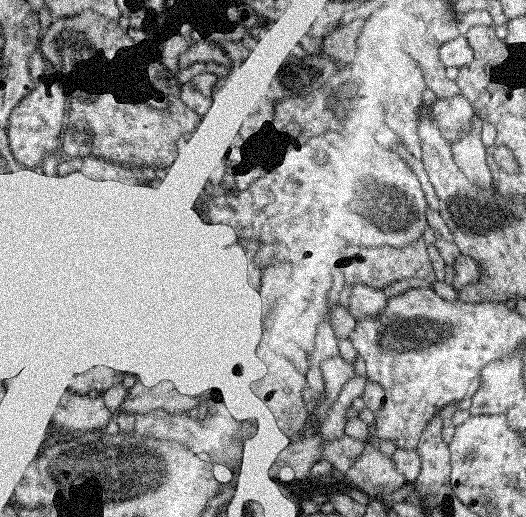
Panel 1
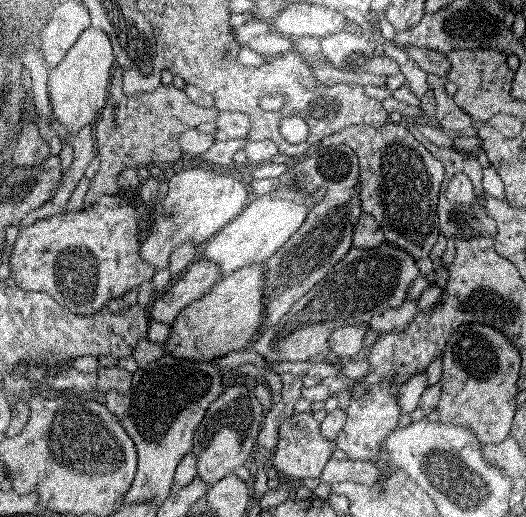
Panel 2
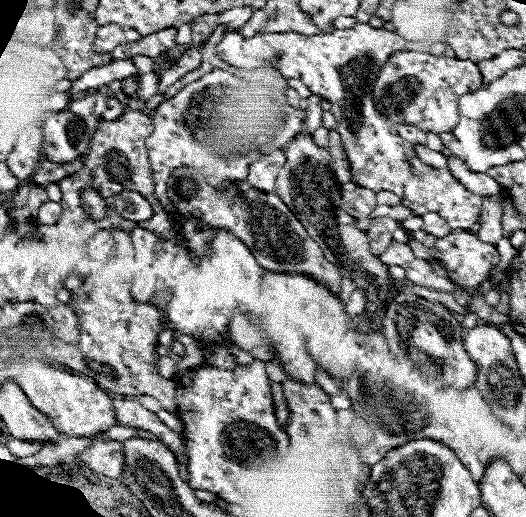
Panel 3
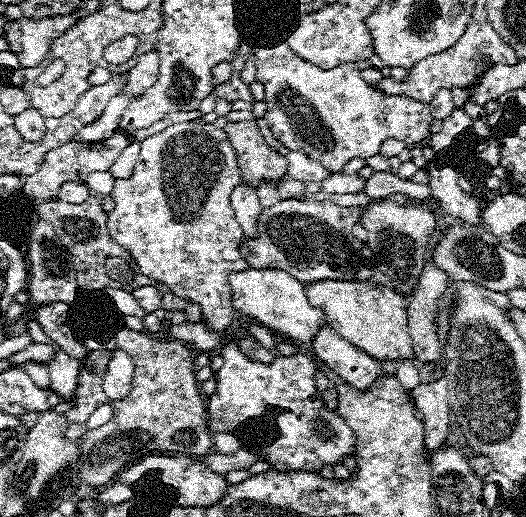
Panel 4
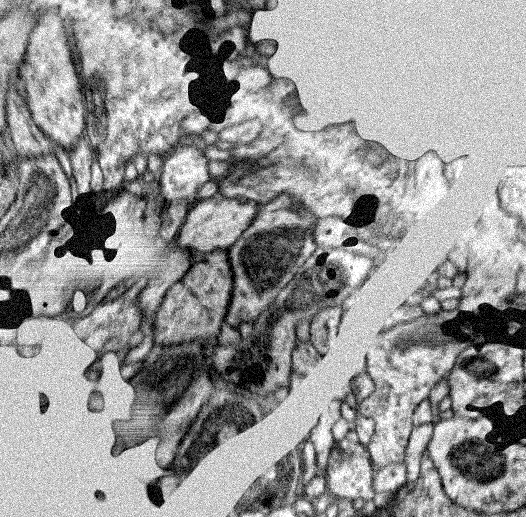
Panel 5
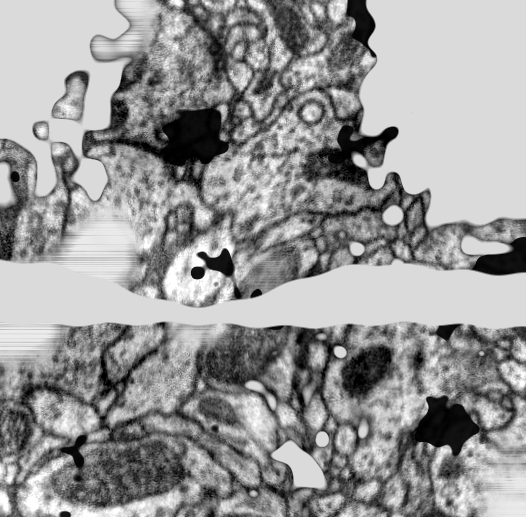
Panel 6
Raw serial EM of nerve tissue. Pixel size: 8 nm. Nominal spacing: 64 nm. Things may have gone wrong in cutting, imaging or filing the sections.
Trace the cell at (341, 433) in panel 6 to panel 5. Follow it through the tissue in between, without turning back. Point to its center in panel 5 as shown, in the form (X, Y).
(365, 428)

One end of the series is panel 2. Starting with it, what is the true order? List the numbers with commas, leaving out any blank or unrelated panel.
2, 3, 5, 4, 1, 6

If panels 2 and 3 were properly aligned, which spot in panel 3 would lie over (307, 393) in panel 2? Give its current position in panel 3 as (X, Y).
(405, 243)

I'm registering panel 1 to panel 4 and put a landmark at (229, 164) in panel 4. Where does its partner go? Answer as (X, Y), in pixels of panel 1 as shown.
(384, 241)

